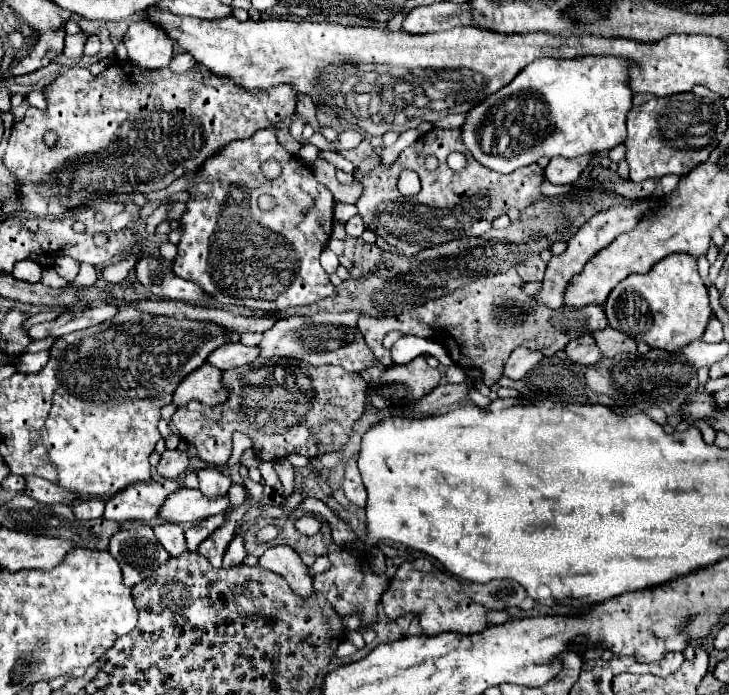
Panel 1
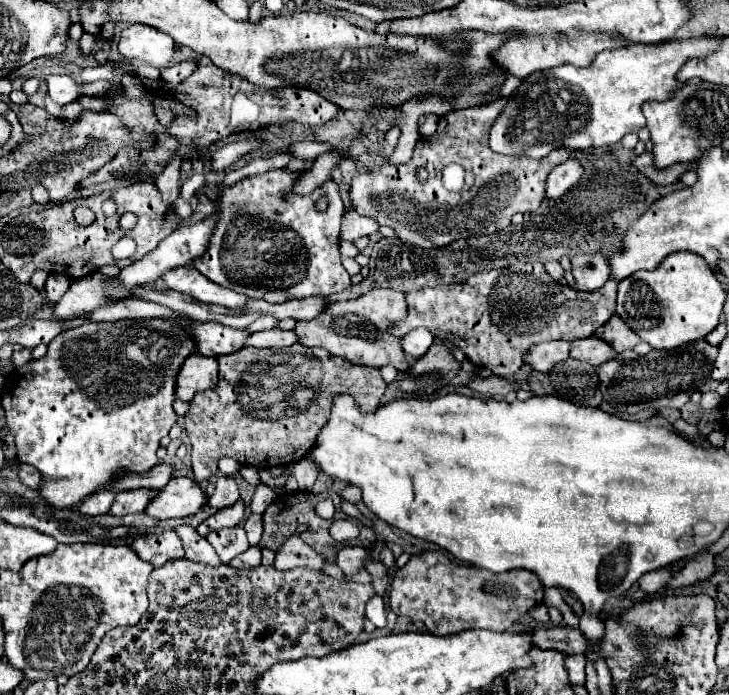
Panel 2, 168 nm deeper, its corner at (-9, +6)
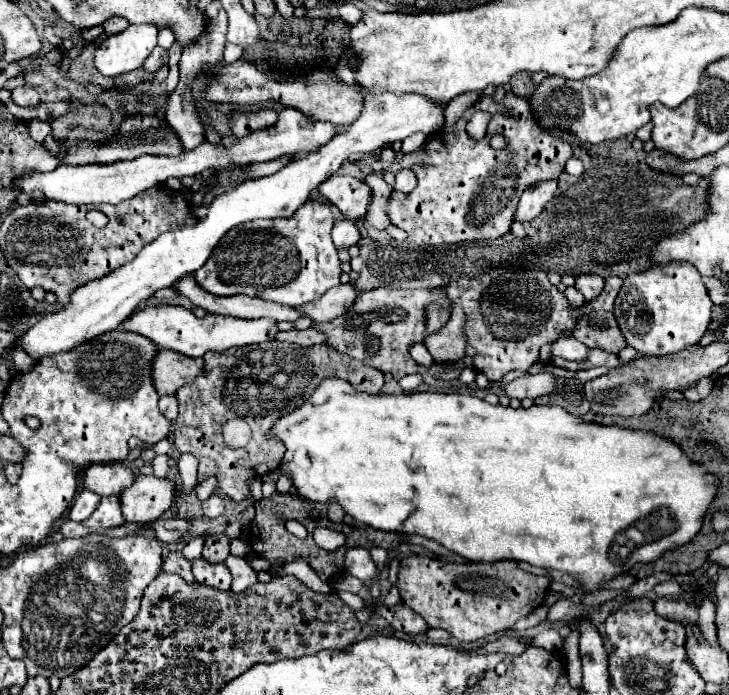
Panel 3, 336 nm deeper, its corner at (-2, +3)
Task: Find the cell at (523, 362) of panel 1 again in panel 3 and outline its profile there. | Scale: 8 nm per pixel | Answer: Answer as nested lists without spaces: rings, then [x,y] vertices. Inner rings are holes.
[[[574,336],[570,338],[560,338],[558,342],[552,344],[552,354],[560,356],[564,360],[586,360],[590,348],[582,342],[578,342]]]

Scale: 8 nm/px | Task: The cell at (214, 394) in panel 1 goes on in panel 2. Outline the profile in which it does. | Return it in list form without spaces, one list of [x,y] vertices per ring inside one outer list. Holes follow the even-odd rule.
[[[201,353],[187,357],[179,373],[179,381],[175,389],[177,397],[181,401],[191,401],[195,393],[215,389],[215,383],[219,381],[217,373],[219,373],[219,365],[215,357],[203,357]]]

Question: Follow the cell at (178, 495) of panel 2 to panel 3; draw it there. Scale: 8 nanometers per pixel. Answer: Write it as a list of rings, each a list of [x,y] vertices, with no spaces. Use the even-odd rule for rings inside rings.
[[[136,474],[132,486],[124,488],[118,494],[122,516],[126,522],[134,524],[158,520],[166,510],[174,506],[174,494],[174,480]]]

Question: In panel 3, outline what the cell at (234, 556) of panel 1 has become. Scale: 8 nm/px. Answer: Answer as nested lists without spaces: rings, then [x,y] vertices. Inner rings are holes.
[[[228,556],[226,562],[224,562],[230,572],[232,572],[232,590],[238,594],[238,592],[244,592],[248,586],[256,584],[258,578],[256,578],[256,572],[250,568],[250,564],[244,560],[244,558],[238,558],[238,556]]]

